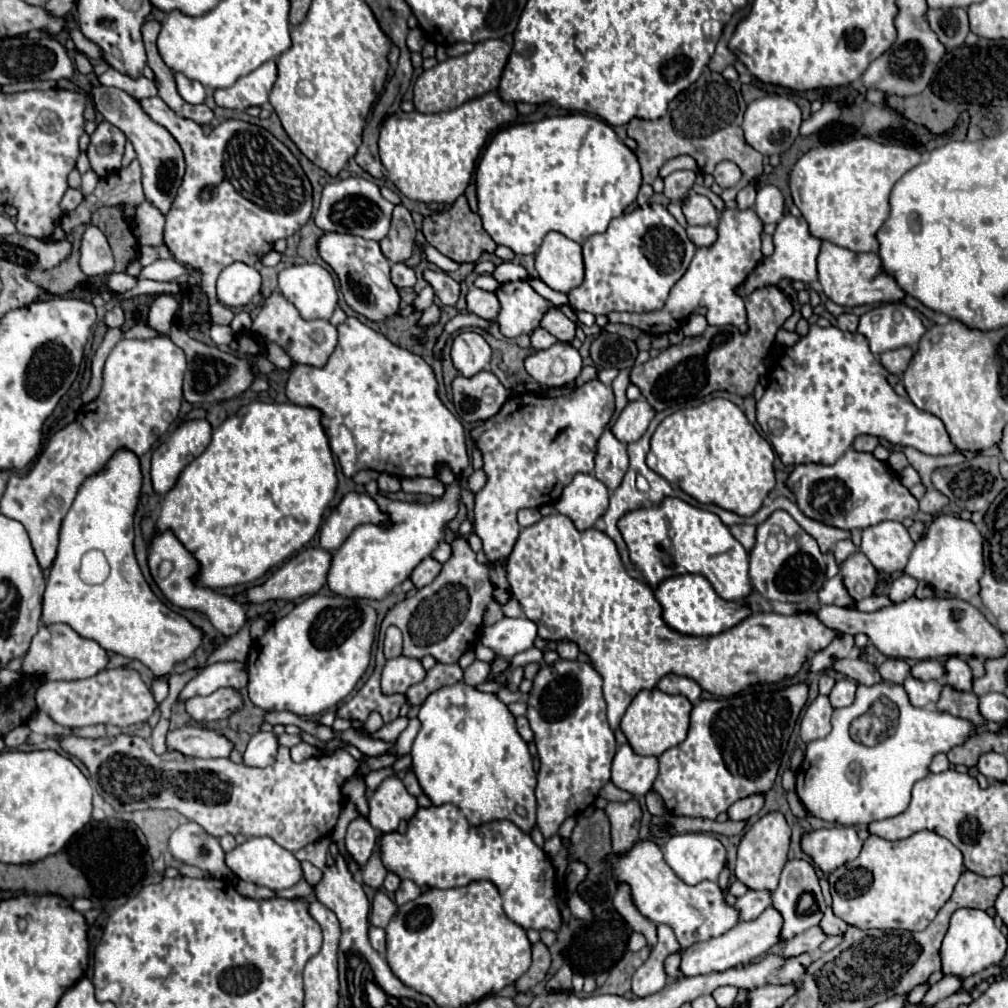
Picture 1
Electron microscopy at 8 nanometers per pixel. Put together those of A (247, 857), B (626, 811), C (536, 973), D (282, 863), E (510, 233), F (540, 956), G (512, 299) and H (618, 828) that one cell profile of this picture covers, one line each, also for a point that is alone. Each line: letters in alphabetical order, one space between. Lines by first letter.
A D
B H
C F
E
G

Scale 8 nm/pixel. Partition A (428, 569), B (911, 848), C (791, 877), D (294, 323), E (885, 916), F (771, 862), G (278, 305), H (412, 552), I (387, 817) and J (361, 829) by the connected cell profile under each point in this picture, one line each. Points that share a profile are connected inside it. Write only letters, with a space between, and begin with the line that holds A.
A
B E
C
D G
F
H
I
J

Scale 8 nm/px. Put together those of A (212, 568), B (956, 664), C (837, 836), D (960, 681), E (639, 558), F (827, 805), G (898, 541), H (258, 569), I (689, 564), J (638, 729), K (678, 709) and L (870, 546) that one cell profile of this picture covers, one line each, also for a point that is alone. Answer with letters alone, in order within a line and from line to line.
A H
B D
C
E I
F
G L
J K

